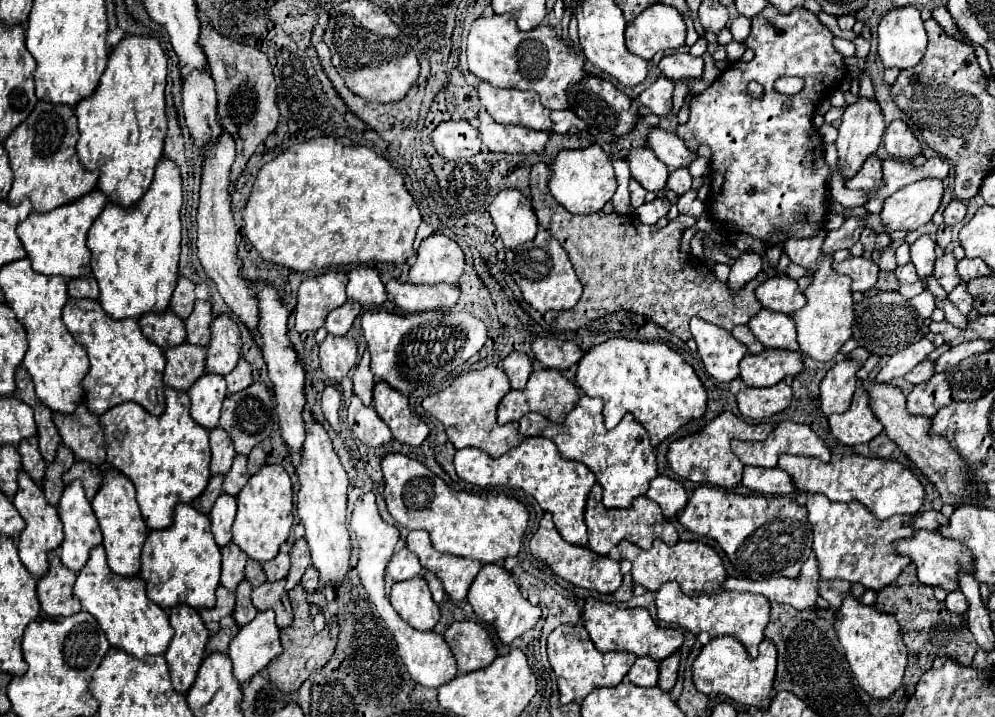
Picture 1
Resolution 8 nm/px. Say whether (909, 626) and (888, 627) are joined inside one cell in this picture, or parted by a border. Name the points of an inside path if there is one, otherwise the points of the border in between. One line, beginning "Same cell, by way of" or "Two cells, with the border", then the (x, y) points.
Two cells, with the border (874, 605), (878, 610), (893, 614), (898, 621), (900, 632), (907, 648), (907, 666), (902, 680), (902, 687)

